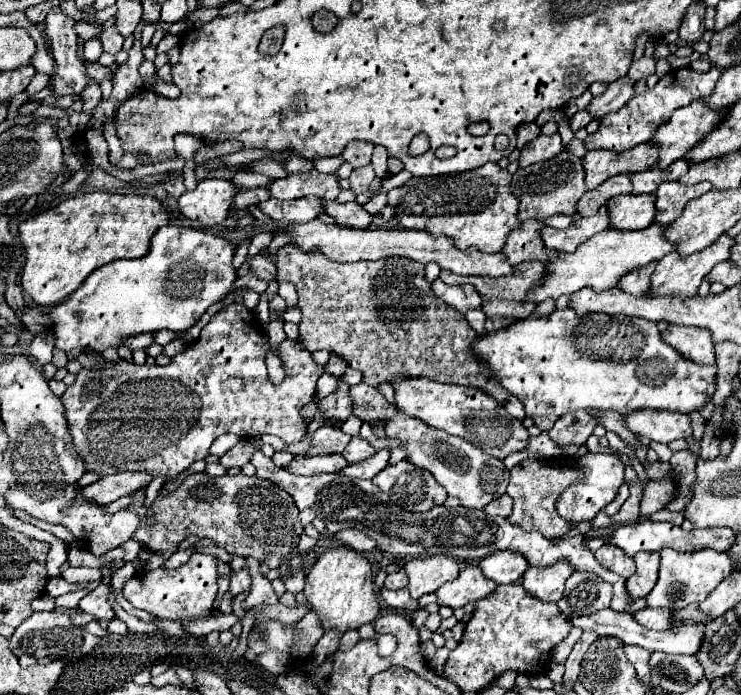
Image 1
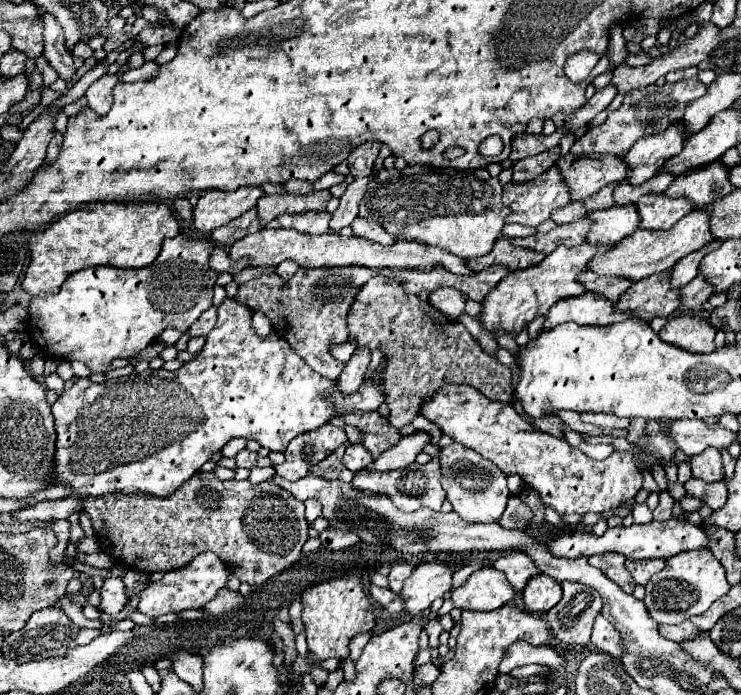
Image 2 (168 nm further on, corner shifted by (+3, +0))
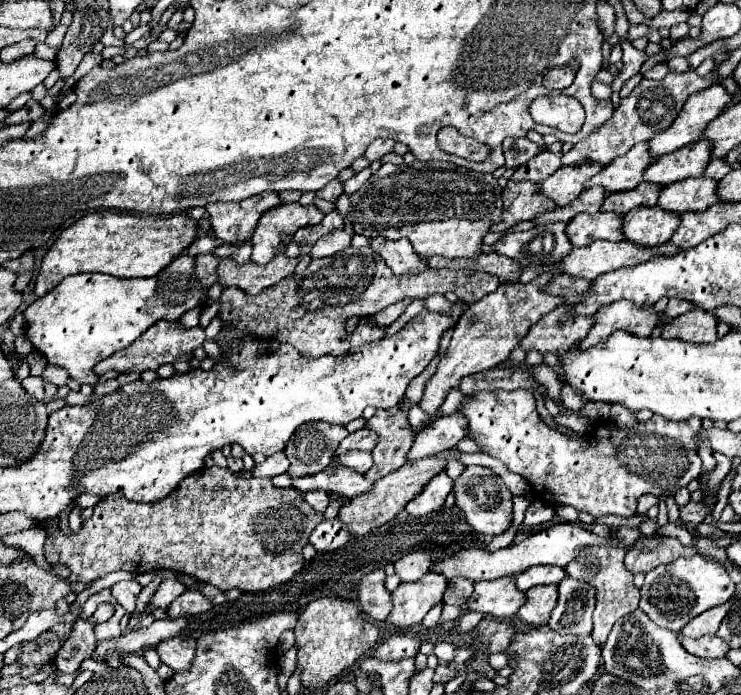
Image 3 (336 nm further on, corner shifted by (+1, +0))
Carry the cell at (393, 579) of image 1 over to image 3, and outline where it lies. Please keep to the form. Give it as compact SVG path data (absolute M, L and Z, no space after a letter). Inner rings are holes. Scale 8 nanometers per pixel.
M414 551L414 553L408 553L402 559L398 559L394 565L396 565L396 575L402 579L402 583L408 583L408 581L422 579L422 575L426 575L430 571L432 561L430 561L428 553Z

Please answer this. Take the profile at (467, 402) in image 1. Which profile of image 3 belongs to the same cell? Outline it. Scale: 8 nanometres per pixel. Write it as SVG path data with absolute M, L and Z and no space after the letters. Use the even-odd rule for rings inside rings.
M516 389L516 391L480 391L476 395L468 395L458 413L468 419L468 437L472 437L480 451L500 459L512 473L520 473L534 489L538 499L548 501L552 497L554 505L572 505L580 513L590 513L592 517L602 517L608 513L620 517L636 515L636 501L644 493L652 493L656 497L674 495L680 487L686 487L692 479L696 479L702 471L702 461L696 453L694 435L698 433L702 421L668 421L660 415L654 415L646 423L638 423L632 429L620 429L616 425L600 423L594 427L594 435L590 441L574 441L562 435L560 431L548 427L538 411L532 391Z

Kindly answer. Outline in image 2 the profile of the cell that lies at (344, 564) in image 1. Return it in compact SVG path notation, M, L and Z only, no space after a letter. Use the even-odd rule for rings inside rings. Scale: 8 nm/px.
M356 573L342 579L332 579L324 585L314 585L302 593L302 621L306 627L306 641L312 661L326 661L330 657L346 659L350 655L350 639L368 633L376 627L372 603L364 593L364 585Z

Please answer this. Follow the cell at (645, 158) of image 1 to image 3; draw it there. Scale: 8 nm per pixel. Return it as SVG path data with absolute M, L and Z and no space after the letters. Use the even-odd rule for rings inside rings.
M584 163L584 165L574 165L574 167L560 167L554 171L542 185L542 193L554 199L558 207L568 205L572 199L580 197L584 183L596 175L602 169L600 163Z

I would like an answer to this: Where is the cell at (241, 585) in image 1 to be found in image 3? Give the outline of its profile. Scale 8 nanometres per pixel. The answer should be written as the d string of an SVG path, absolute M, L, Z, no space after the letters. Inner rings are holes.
M184 591L180 597L176 597L170 603L168 615L170 617L186 617L186 615L196 615L196 613L210 611L212 607L214 607L212 599L208 599L200 591Z

